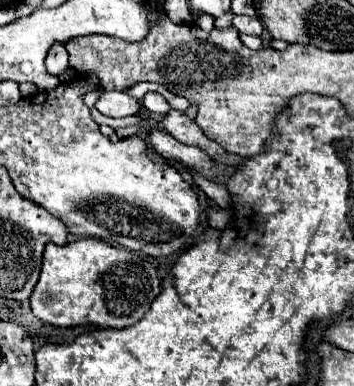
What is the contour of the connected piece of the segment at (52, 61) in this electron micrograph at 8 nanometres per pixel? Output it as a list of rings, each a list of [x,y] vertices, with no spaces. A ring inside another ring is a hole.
[[[54,46],[54,50],[50,50],[50,54],[46,56],[46,70],[52,76],[60,76],[64,74],[64,70],[68,70],[68,52],[64,46]]]

